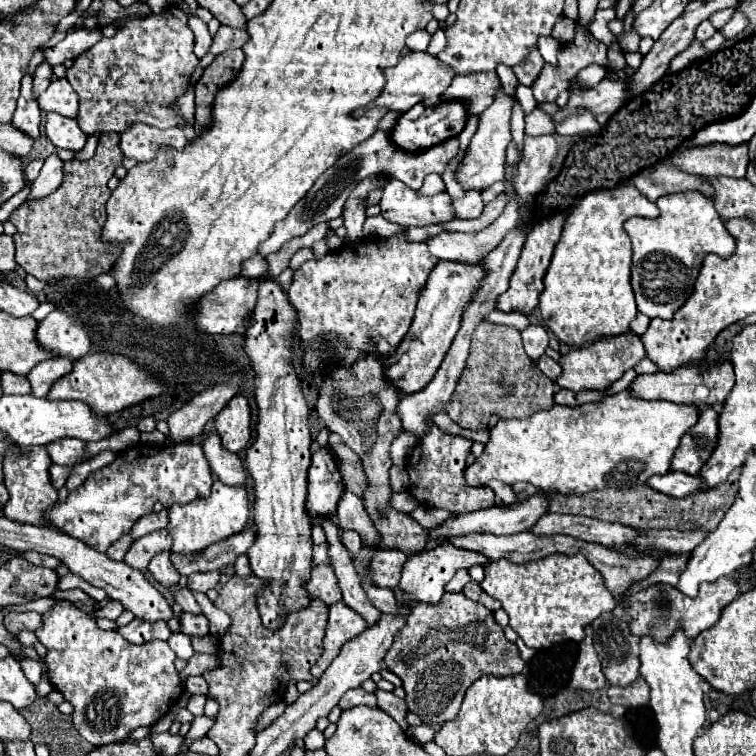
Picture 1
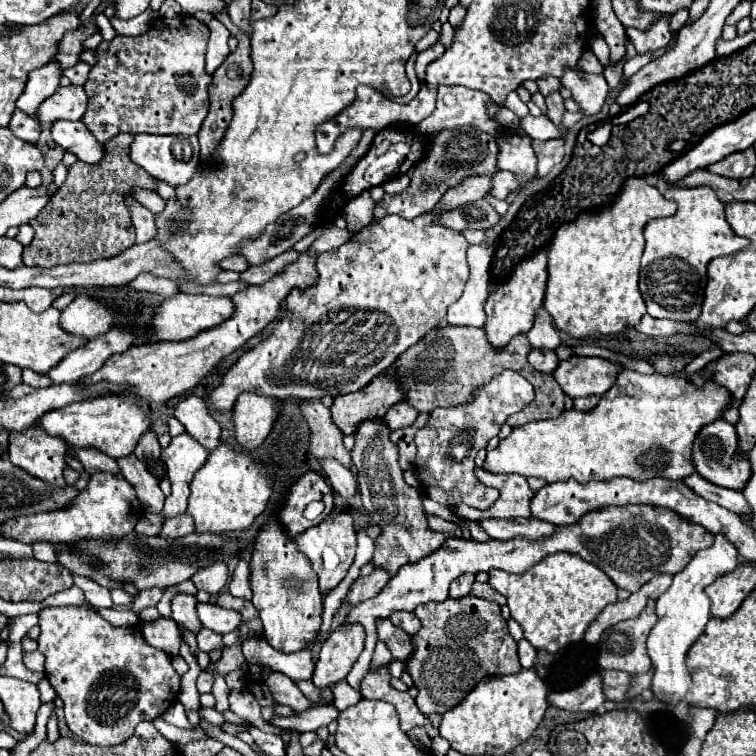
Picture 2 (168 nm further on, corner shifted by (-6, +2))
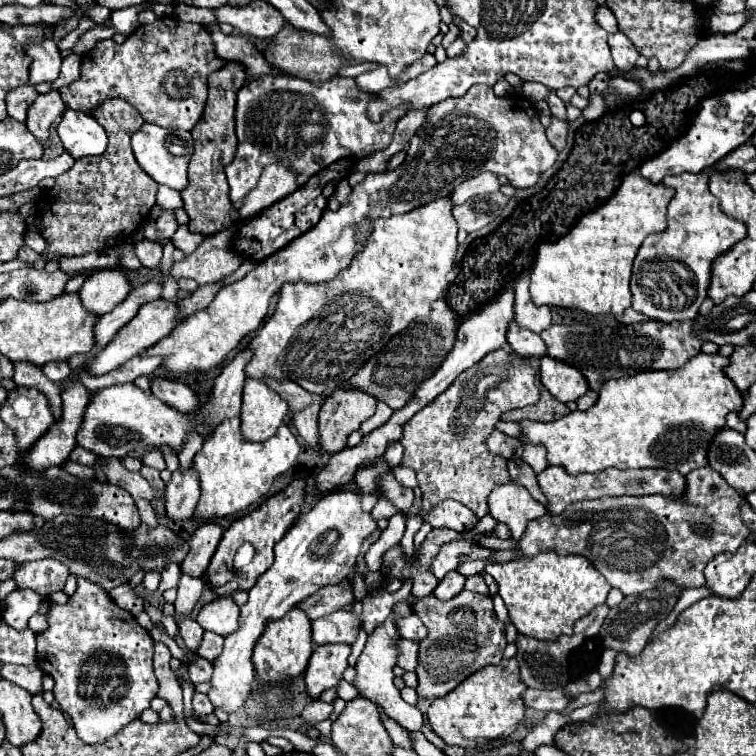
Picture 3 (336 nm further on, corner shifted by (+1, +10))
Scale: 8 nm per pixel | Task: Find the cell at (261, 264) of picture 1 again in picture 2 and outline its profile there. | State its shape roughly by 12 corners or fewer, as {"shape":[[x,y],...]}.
{"shape":[[241,255],[221,261],[225,271],[243,273],[247,261]]}

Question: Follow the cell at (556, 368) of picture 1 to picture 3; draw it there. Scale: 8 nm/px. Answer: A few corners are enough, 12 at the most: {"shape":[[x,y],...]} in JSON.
{"shape":[[508,329],[508,345],[522,357],[544,357],[542,337],[520,329]]}

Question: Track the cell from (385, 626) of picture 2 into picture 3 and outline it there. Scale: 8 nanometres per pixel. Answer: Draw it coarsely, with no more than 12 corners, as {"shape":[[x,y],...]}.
{"shape":[[400,637],[394,641],[398,667],[414,671],[418,643]]}

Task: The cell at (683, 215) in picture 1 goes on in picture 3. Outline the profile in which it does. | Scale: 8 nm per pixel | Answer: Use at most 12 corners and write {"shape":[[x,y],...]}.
{"shape":[[706,173],[676,189],[668,227],[634,259],[632,307],[672,323],[698,315],[716,255],[746,237]]}

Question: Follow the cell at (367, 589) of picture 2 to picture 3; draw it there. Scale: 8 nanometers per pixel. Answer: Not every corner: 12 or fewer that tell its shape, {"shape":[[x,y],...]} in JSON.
{"shape":[[348,579],[300,601],[310,619],[330,615],[354,601]]}

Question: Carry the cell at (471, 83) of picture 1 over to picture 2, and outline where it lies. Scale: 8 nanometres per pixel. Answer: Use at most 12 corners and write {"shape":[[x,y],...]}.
{"shape":[[441,85],[435,111],[415,133],[471,125],[499,135],[487,93]]}

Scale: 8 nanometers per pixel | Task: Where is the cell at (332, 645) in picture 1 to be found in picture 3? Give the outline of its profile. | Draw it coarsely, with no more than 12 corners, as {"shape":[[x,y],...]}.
{"shape":[[348,643],[314,647],[306,689],[318,697],[336,687],[348,667]]}

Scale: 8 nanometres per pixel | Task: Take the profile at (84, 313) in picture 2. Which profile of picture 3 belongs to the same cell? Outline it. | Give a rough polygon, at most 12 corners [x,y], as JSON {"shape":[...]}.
{"shape":[[118,269],[92,273],[80,289],[90,313],[100,317],[120,305],[130,283]]}

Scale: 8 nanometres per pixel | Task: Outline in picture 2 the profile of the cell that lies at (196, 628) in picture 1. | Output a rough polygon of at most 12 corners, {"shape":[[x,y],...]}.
{"shape":[[201,629],[197,645],[201,651],[211,653],[223,649],[219,633]]}

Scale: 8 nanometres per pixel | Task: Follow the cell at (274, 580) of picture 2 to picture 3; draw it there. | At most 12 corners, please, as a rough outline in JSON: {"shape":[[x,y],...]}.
{"shape":[[300,607],[268,621],[252,661],[262,683],[300,675],[312,621]]}

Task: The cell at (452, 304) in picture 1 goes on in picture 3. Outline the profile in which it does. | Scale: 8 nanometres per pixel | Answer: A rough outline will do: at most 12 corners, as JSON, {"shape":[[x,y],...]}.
{"shape":[[336,389],[320,409],[320,445],[342,451],[378,399]]}

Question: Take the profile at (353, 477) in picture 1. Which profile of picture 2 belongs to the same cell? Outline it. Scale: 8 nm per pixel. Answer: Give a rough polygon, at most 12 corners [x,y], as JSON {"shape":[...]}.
{"shape":[[301,401],[313,457],[351,465],[329,409]]}

